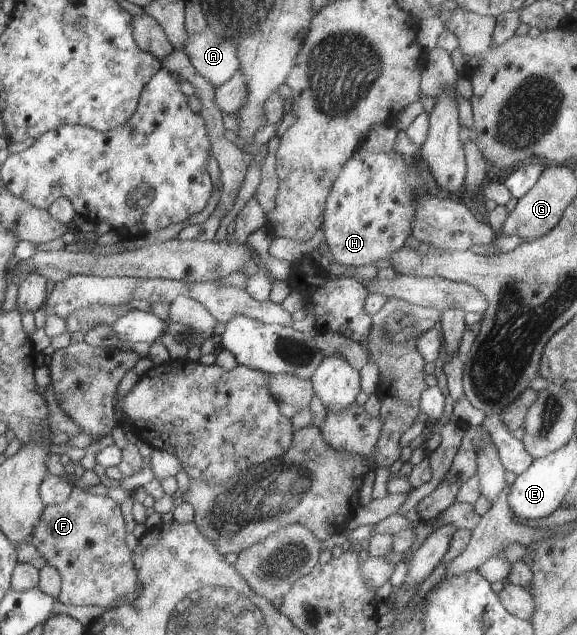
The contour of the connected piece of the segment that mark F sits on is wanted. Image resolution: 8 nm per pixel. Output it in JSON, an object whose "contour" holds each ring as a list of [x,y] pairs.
{"contour":[[[73,486],[64,504],[45,505],[29,542],[45,558],[47,565],[59,572],[62,584],[58,599],[61,604],[106,608],[123,597],[127,599],[127,606],[138,598],[142,584],[138,580],[138,570],[133,566],[134,556],[125,542],[127,530],[119,506],[107,495],[95,496],[78,486]]]}

